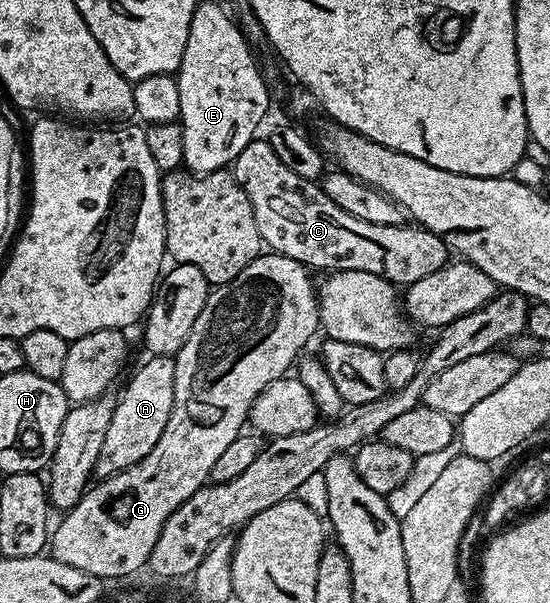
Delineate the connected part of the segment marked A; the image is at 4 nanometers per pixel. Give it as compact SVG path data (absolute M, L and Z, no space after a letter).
M150 355L134 371L134 376L126 383L122 396L117 396L112 425L108 425L108 434L104 436L104 446L100 448L100 457L94 470L97 478L103 480L117 471L136 465L160 441L160 433L164 433L164 425L168 425L168 417L172 417L173 385L176 382L175 356Z

